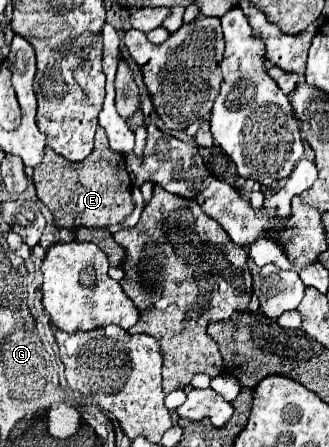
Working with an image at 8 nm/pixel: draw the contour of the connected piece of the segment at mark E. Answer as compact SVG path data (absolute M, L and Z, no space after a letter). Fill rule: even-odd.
M98 127L96 131L94 151L80 163L66 161L50 147L46 147L42 163L34 167L32 181L38 199L50 209L50 213L54 215L54 225L58 229L112 227L122 223L134 209L124 157L108 147L108 139L102 127Z

